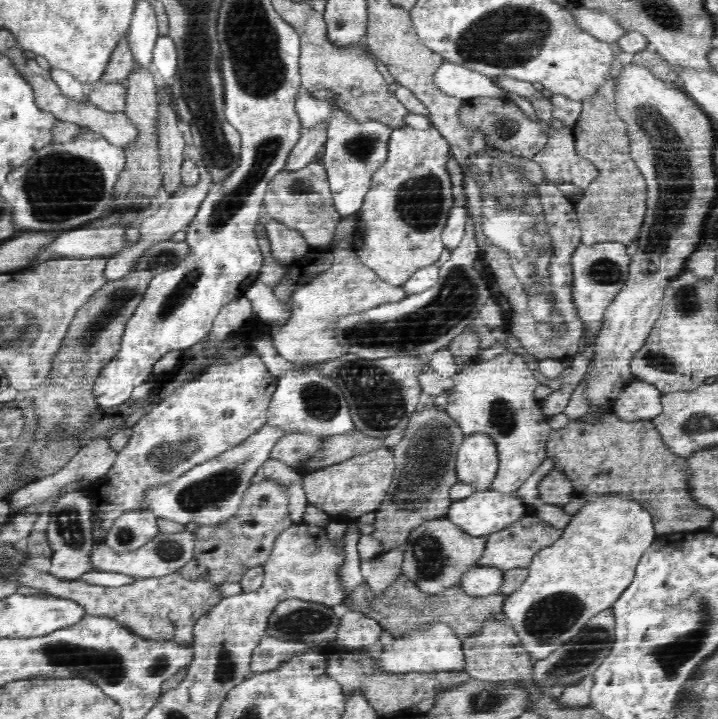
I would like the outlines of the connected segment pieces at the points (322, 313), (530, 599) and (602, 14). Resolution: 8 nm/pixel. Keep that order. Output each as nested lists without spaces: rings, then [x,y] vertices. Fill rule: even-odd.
[[[335,242],[333,265],[318,275],[310,284],[292,292],[291,318],[272,336],[274,348],[291,363],[322,364],[344,354],[335,339],[335,322],[342,316],[366,312],[378,306],[402,301],[406,297],[403,287],[381,280],[376,272],[362,264],[351,242]]]
[[[614,492],[586,499],[585,506],[572,516],[560,538],[554,544],[538,550],[532,557],[524,582],[505,597],[502,615],[517,631],[521,647],[529,658],[533,662],[546,659],[583,631],[593,616],[604,609],[613,608],[620,593],[628,588],[635,577],[641,556],[657,536],[648,509],[632,496]]]
[[[571,3],[564,7],[576,17],[576,23],[580,29],[590,33],[598,40],[612,43],[627,33],[624,31],[624,27],[606,11],[573,6]]]

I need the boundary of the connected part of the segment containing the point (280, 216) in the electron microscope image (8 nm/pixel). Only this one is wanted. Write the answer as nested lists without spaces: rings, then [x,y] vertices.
[[[322,147],[317,157],[296,171],[282,169],[269,181],[263,202],[269,216],[286,224],[288,228],[297,230],[312,248],[328,247],[335,240],[339,222],[343,218],[336,211],[335,201],[332,200],[332,191],[328,186],[328,173],[324,168]]]

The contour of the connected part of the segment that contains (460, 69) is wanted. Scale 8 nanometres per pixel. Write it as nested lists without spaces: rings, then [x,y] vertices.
[[[444,60],[437,68],[433,81],[442,92],[465,101],[479,96],[496,97],[500,92],[493,77],[448,60]]]

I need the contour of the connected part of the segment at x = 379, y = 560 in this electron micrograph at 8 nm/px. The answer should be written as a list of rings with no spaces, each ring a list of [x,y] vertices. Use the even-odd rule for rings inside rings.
[[[396,548],[370,560],[361,560],[363,581],[371,585],[373,593],[380,594],[401,574],[404,549]]]

